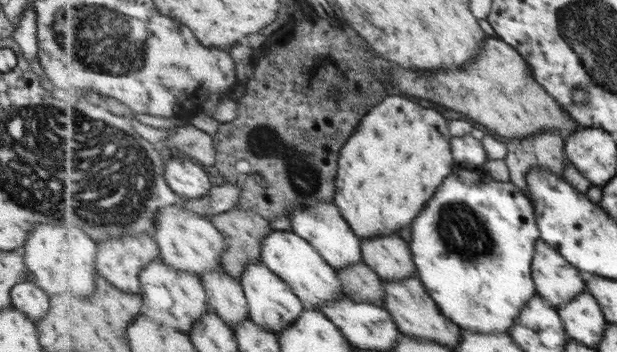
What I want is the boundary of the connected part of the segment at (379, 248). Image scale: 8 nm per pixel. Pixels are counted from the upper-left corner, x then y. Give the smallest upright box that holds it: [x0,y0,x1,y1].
[361,234,418,281]

